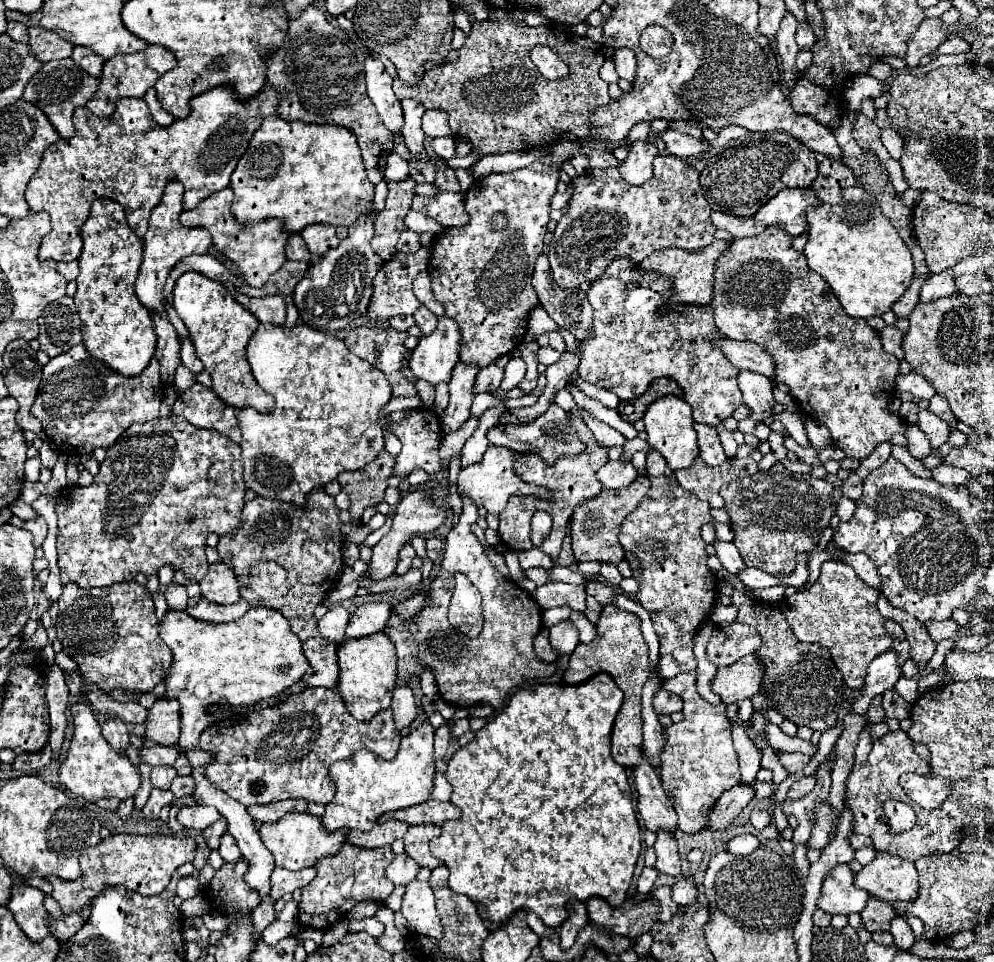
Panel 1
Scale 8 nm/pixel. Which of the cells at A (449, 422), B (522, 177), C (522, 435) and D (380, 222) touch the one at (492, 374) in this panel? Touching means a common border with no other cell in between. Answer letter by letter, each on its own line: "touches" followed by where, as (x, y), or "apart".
A: touches (474, 381)
B: touches (487, 365)
C: apart
D: apart

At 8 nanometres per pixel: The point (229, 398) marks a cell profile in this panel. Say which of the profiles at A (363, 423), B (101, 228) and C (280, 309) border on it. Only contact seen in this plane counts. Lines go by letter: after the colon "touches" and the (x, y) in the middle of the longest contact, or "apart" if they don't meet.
A: touches (256, 380)
B: apart
C: touches (247, 309)

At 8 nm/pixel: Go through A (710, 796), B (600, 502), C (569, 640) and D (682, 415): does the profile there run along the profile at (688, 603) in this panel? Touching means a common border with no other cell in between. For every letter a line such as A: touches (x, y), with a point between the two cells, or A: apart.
A: touches (678, 674)
B: touches (629, 513)
C: apart
D: touches (664, 459)

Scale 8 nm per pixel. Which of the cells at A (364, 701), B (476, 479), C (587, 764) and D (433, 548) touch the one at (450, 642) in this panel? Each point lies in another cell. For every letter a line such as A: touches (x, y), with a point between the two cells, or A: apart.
A: touches (395, 654)
B: touches (470, 500)
C: touches (513, 692)
D: touches (443, 547)

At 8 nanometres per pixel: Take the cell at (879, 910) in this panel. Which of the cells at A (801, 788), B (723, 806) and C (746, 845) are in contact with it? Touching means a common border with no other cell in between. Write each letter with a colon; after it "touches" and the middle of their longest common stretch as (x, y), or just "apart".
A: apart
B: apart
C: apart

